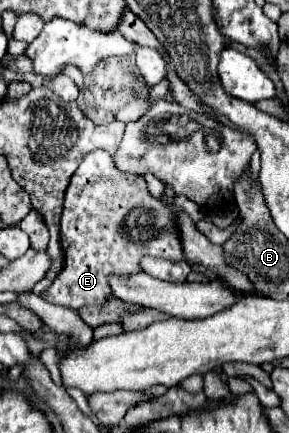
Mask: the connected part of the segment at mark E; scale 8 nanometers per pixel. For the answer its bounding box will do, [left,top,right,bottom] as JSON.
[42,151,182,309]

